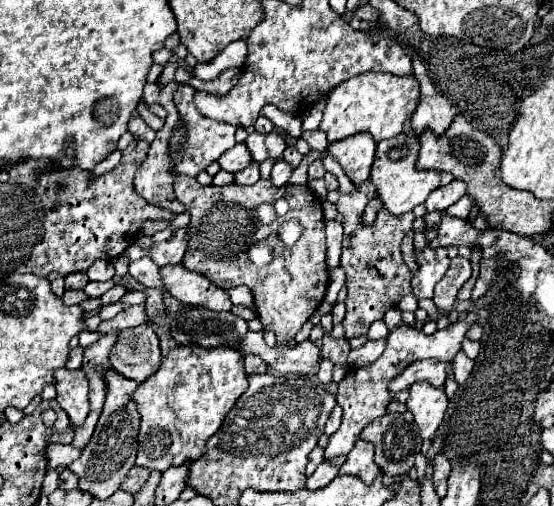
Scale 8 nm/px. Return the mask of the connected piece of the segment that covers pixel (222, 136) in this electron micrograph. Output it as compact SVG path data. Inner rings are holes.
M181 83L173 95L173 101L175 101L175 107L179 111L179 121L183 123L181 125L181 131L177 135L171 137L171 147L169 147L169 155L171 159L175 161L175 169L177 173L181 175L187 175L187 177L197 177L201 171L205 171L213 161L217 161L227 149L231 149L235 145L235 131L237 127L235 125L229 125L225 121L215 121L215 119L209 119L209 117L203 117L197 109L195 109L195 103L193 103L193 95L195 95L195 89L187 83ZM185 123L187 123L187 139L185 139ZM177 137L177 143L181 147L173 147L173 139Z

